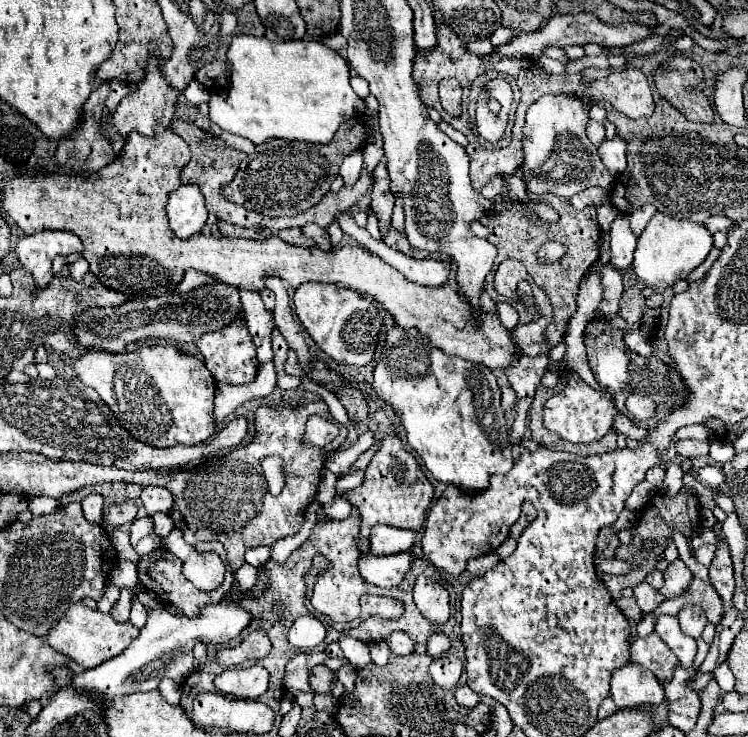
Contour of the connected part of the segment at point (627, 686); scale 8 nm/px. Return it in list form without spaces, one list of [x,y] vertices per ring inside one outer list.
[[[627,663],[613,671],[611,697],[617,707],[635,707],[657,705],[665,699],[665,693],[649,669],[639,663]]]

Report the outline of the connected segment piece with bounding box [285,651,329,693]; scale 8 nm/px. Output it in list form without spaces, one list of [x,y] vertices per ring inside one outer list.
[[[319,651],[319,653],[299,653],[293,657],[293,661],[287,663],[287,673],[285,673],[285,687],[289,693],[295,693],[295,691],[307,691],[307,693],[315,693],[309,685],[309,671],[319,665],[319,663],[325,663],[327,659],[327,651]]]

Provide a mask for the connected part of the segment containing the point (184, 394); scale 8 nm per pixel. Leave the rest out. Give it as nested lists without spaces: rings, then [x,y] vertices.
[[[143,345],[123,353],[89,349],[71,367],[83,385],[99,393],[101,401],[115,413],[119,425],[145,445],[197,445],[215,433],[213,397],[217,387],[205,363],[195,355],[181,353],[171,345]]]

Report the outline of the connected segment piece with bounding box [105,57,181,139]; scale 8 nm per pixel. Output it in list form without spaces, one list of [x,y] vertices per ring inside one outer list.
[[[151,57],[147,67],[145,67],[145,77],[143,81],[137,85],[137,91],[135,93],[129,93],[117,107],[117,111],[113,115],[107,115],[107,127],[105,127],[105,133],[109,139],[113,139],[115,131],[119,135],[127,135],[131,133],[133,129],[147,135],[147,137],[153,137],[153,135],[159,135],[165,131],[165,127],[171,123],[173,119],[173,113],[175,113],[175,105],[179,101],[179,95],[181,91],[179,89],[173,89],[173,85],[167,85],[167,79],[163,77],[163,63],[159,57]]]

